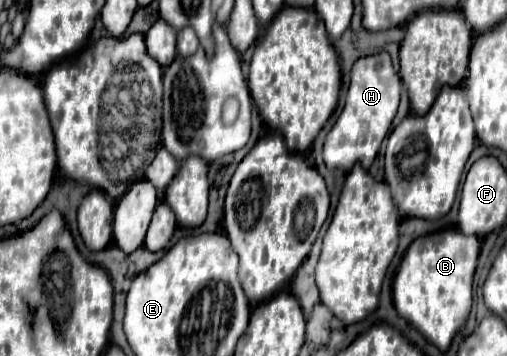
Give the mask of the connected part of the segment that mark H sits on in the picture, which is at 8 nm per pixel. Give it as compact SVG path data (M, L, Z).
M389 53L371 55L355 63L355 71L351 71L351 85L345 109L325 139L323 161L327 169L351 171L355 163L361 163L365 169L371 167L397 115L399 95L401 95L401 79L393 69Z

